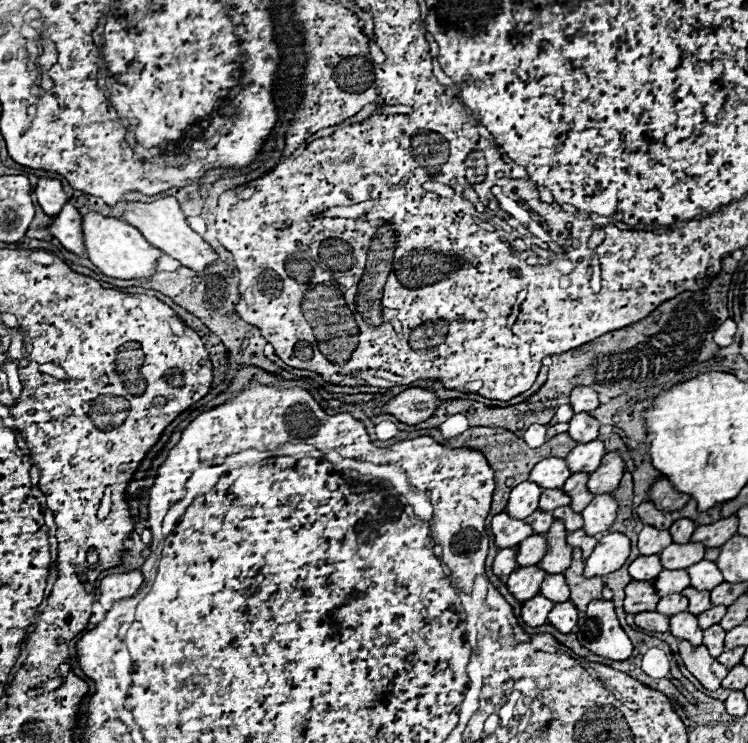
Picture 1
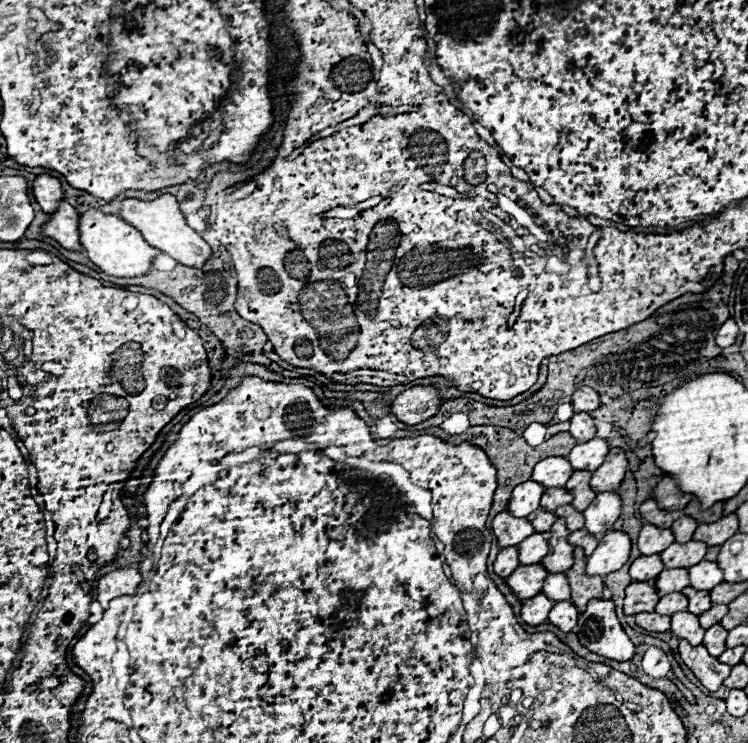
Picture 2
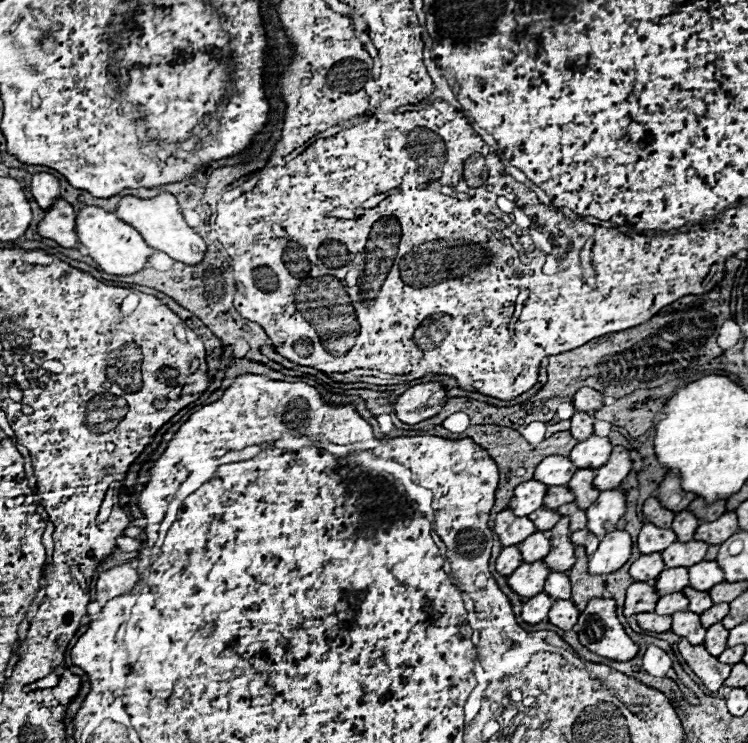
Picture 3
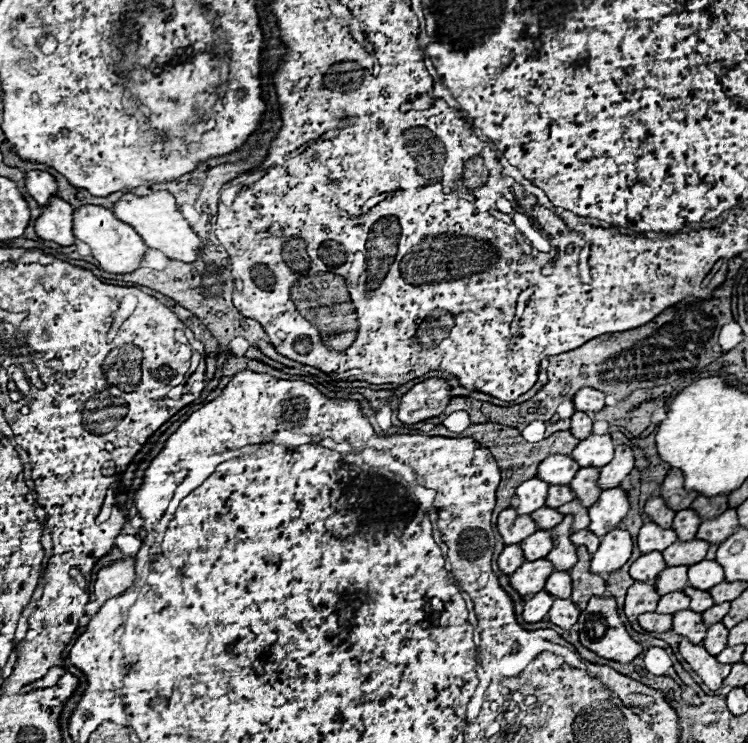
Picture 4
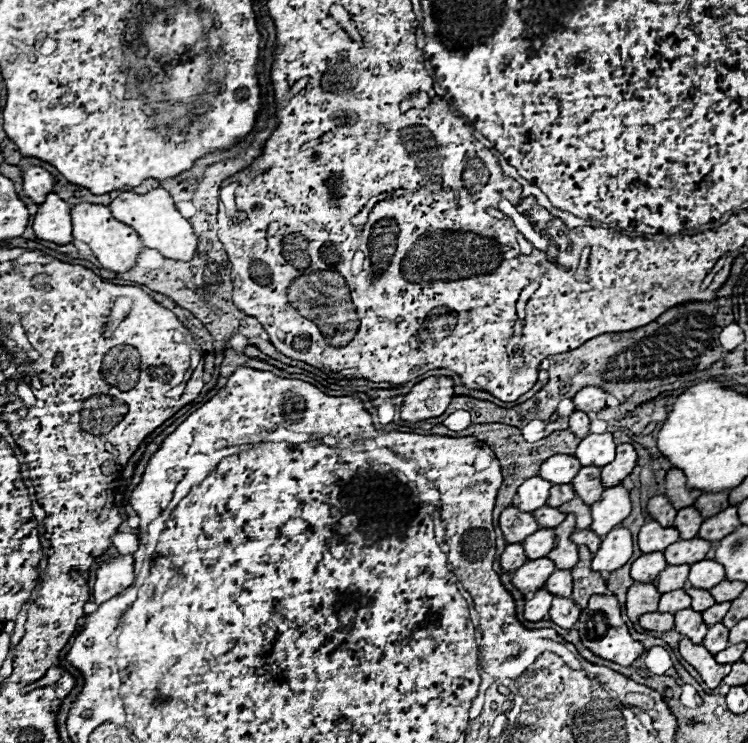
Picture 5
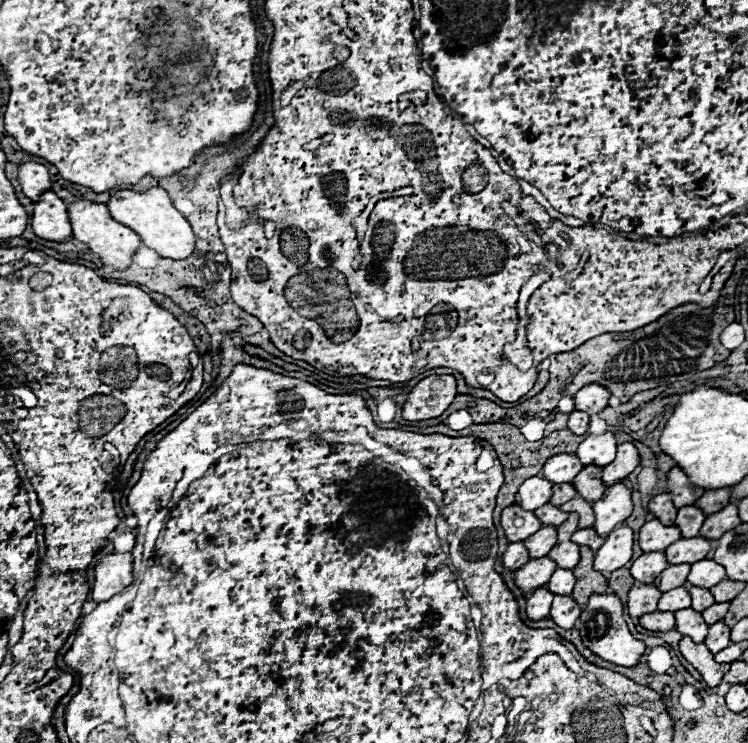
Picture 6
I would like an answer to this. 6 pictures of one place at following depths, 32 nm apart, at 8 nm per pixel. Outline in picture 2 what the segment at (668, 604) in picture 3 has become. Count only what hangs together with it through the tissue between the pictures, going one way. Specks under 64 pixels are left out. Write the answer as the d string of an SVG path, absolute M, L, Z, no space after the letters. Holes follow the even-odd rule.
M674 592L674 594L660 598L656 612L670 616L670 614L676 614L676 612L684 612L686 608L688 608L688 598L684 598L684 594L680 594L680 592Z

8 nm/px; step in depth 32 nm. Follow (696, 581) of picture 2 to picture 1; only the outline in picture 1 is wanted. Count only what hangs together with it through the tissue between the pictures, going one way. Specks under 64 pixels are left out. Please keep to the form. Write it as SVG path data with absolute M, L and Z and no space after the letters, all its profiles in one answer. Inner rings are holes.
M702 560L696 566L690 566L688 574L692 580L692 588L696 588L696 590L712 590L714 586L724 582L718 566L708 560Z

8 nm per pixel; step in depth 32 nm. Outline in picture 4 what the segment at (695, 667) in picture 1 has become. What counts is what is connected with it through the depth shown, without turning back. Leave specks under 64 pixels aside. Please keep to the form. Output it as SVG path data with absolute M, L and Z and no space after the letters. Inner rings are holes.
M682 638L680 654L696 670L696 674L704 680L704 684L710 690L718 690L722 686L722 680L730 674L730 666L716 662L716 658L712 654L708 654L702 644L696 646L696 644L688 642L688 638Z

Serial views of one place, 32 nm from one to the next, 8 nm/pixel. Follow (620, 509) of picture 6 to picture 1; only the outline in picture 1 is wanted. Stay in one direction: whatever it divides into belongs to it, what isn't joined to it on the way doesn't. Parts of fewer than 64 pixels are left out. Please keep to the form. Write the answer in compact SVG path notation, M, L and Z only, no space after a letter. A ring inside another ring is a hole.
M598 494L584 510L584 530L588 536L608 532L618 516L618 502L612 494Z

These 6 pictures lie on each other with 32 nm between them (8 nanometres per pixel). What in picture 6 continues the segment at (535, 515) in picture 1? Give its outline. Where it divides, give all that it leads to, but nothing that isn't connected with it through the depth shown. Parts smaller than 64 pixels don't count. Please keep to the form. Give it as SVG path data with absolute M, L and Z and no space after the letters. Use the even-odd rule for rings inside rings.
M548 504L534 510L534 514L542 520L544 526L560 526L560 522L564 522L568 518L568 514L562 512L558 506L548 506Z

